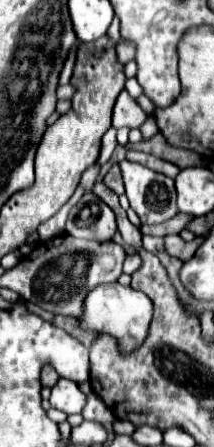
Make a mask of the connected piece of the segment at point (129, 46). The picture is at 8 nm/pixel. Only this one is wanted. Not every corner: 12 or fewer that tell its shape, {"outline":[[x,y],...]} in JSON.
{"outline":[[119,39],[119,61],[127,63],[135,57],[135,43]]}

